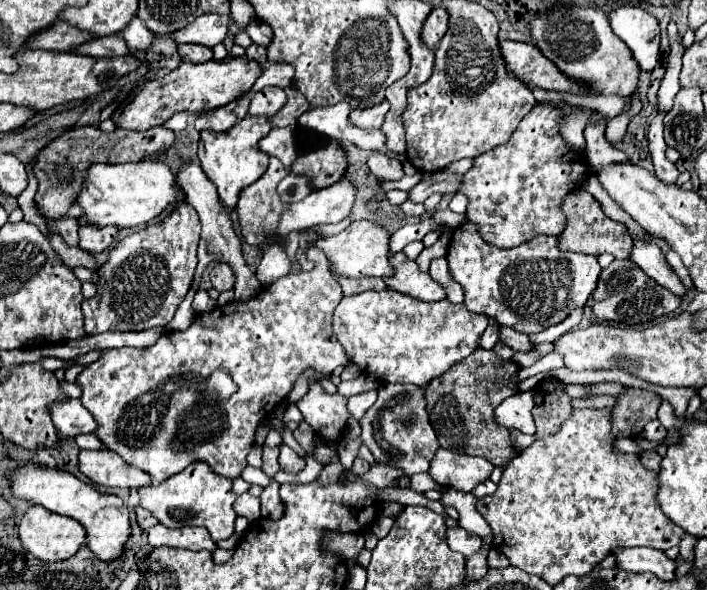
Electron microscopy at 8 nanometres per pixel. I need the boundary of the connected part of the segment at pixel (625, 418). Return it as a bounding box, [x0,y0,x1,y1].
[612,389,662,437]

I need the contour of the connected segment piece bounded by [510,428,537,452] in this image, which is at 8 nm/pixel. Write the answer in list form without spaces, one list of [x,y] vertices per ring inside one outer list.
[[[515,428],[510,429],[511,439],[514,441],[516,451],[521,452],[537,440],[535,435],[523,434]]]

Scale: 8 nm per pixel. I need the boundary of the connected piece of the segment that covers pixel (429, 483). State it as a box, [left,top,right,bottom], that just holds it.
[410,473,444,493]

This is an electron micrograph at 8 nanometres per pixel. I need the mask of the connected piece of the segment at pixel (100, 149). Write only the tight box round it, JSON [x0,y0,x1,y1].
[32,127,174,219]

